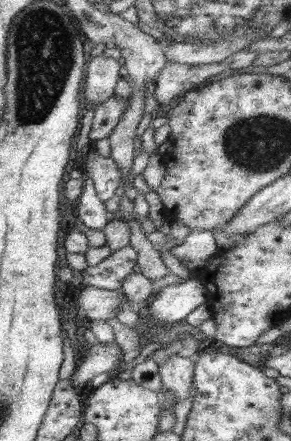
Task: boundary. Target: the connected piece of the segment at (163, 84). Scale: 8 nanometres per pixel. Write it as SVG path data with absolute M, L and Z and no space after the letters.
M244 49L221 63L211 65L193 66L167 62L154 80L154 97L160 107L167 106L184 92L190 92L195 84L212 76L226 75L231 71L245 68L253 64L259 55L257 51Z

